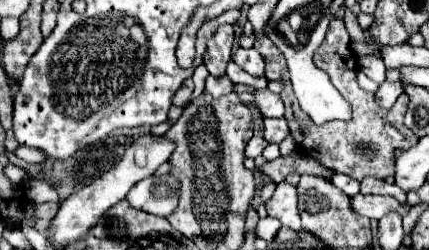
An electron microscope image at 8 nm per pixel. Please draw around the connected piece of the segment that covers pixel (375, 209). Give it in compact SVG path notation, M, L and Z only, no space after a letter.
M357 193L349 201L351 201L351 209L355 209L355 213L359 213L363 217L369 217L369 219L379 219L379 217L383 217L389 211L397 211L401 215L409 213L409 205L401 205L393 197Z

